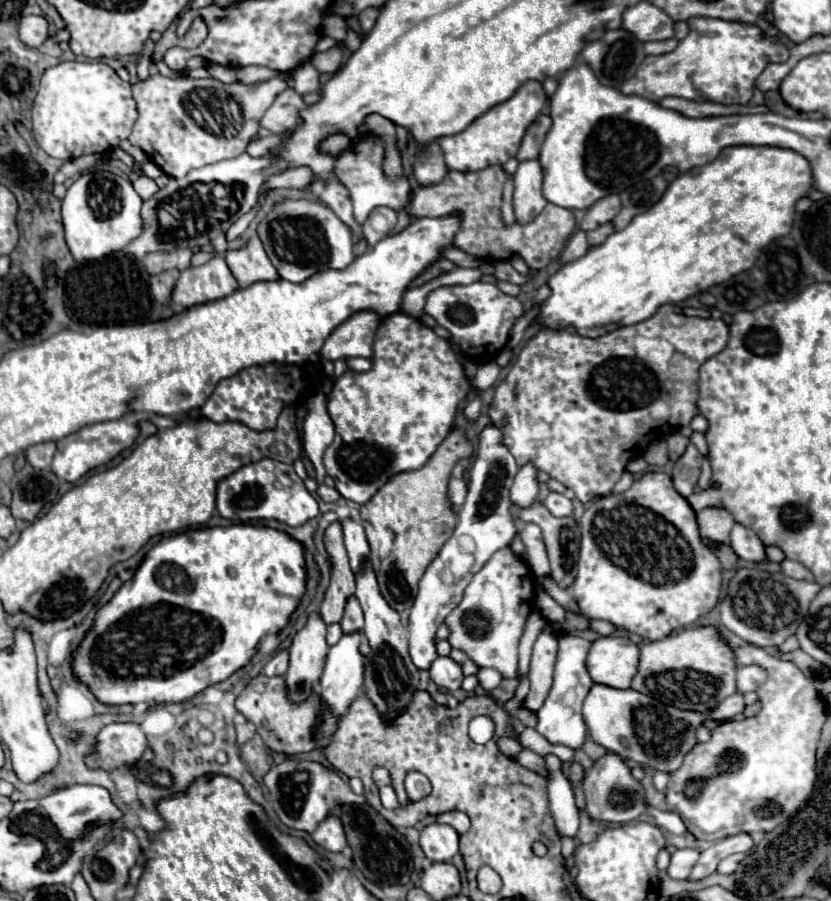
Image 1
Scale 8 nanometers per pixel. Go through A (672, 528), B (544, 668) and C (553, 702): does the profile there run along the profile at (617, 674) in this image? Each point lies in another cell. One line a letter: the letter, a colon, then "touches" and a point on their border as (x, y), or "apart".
A: touches (624, 633)
B: apart
C: touches (585, 663)

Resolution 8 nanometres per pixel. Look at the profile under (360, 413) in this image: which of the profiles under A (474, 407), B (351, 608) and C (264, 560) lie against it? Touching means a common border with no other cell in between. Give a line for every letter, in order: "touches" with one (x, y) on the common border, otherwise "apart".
A: touches (464, 402)
B: apart
C: apart

